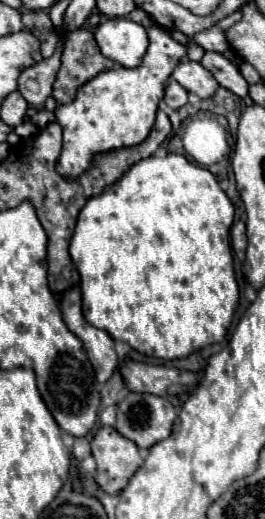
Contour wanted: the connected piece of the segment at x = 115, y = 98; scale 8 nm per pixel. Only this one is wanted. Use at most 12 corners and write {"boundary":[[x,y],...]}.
{"boundary":[[148,30],[138,68],[112,68],[56,108],[56,170],[140,144],[186,46]]}

